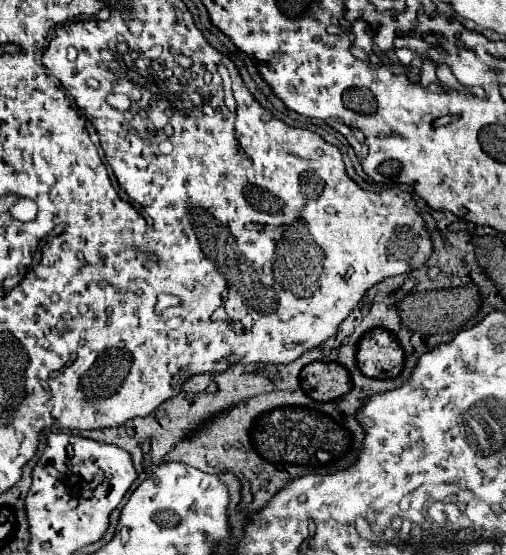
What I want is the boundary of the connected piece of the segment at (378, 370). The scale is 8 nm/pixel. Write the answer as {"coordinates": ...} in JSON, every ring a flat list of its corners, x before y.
{"coordinates":[[385,328,367,332,357,346,359,370,369,378,395,378,401,374,405,350,399,346,397,336]]}

